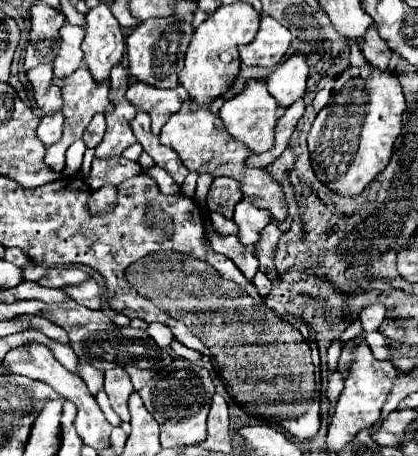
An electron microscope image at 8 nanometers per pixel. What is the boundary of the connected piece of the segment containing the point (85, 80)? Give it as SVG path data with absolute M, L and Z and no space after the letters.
M78 68L72 76L68 76L68 78L54 78L54 82L56 82L56 86L62 90L62 100L64 100L64 136L62 136L62 140L58 142L58 144L52 144L52 146L48 146L46 148L46 156L44 156L44 162L52 168L52 170L56 170L56 172L62 172L62 168L64 168L64 164L66 164L66 150L68 150L68 146L72 144L72 142L76 142L76 140L80 140L82 138L82 134L84 134L84 130L86 130L86 126L90 124L90 120L94 118L94 114L98 114L98 112L102 112L102 114L106 114L106 112L112 112L112 102L108 100L108 88L110 88L110 84L108 82L102 82L102 84L96 84L94 82L94 78L90 76L90 72L88 72L88 68Z

